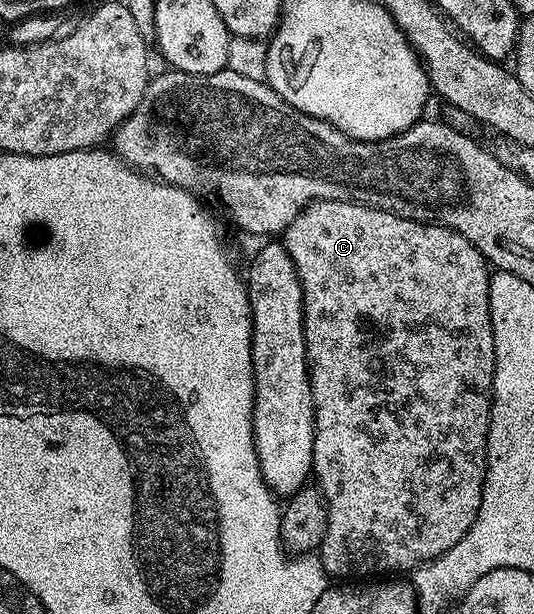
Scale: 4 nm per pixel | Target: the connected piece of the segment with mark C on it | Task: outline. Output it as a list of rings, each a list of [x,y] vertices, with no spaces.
[[[318,199],[316,203],[310,203],[281,232],[281,242],[289,255],[293,257],[293,265],[297,269],[297,277],[301,281],[301,289],[303,290],[303,328],[305,329],[305,345],[307,346],[307,372],[311,374],[311,392],[315,406],[315,436],[313,437],[311,466],[314,482],[327,502],[327,532],[325,533],[325,541],[319,546],[317,552],[319,560],[323,562],[323,568],[326,569],[328,576],[335,578],[336,575],[336,580],[339,581],[359,581],[364,577],[391,577],[396,573],[414,572],[415,568],[421,564],[428,563],[431,559],[436,559],[437,556],[453,549],[453,545],[457,545],[461,541],[461,537],[465,537],[465,533],[469,533],[481,505],[481,493],[487,472],[487,430],[491,420],[491,386],[495,376],[495,346],[493,345],[491,306],[489,305],[489,285],[491,284],[492,272],[489,270],[487,258],[464,235],[457,233],[452,227],[443,227],[440,223],[422,223],[416,219],[406,219],[391,211],[364,207],[362,203],[351,203],[348,199]]]

